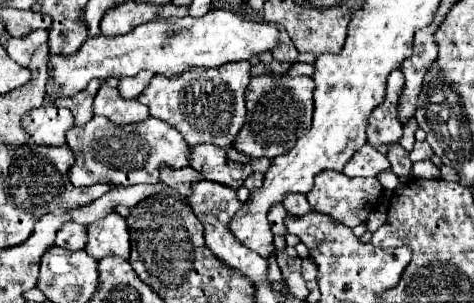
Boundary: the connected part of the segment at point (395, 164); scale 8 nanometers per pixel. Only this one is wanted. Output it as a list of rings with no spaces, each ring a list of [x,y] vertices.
[[[395,143],[395,145],[389,147],[387,159],[391,161],[391,171],[393,171],[397,177],[411,179],[413,163],[411,163],[411,159],[409,159],[409,153],[407,153],[399,143]]]

